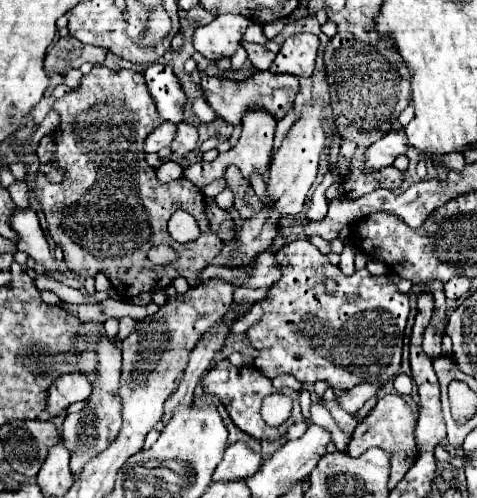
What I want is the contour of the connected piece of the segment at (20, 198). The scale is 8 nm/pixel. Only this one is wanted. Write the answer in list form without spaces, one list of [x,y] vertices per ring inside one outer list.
[[[14,181],[10,187],[8,187],[10,195],[12,195],[12,201],[14,203],[20,203],[20,207],[28,207],[28,185],[26,181]]]

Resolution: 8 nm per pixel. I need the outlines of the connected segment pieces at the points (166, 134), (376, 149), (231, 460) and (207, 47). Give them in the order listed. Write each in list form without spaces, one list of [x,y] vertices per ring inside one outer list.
[[[164,121],[160,127],[156,127],[146,143],[144,143],[144,151],[146,153],[158,153],[162,147],[170,147],[170,143],[174,141],[174,135],[176,135],[176,125],[170,123],[170,121]]]
[[[402,129],[386,133],[382,139],[372,143],[364,151],[364,169],[362,169],[362,173],[368,175],[372,171],[380,171],[380,169],[392,165],[398,155],[406,153],[406,145],[408,145],[408,139],[406,139]]]
[[[236,441],[230,443],[224,451],[222,461],[214,471],[214,481],[232,481],[232,479],[248,479],[262,467],[264,459],[260,453],[250,449],[246,443]]]
[[[222,13],[212,23],[202,25],[194,31],[194,49],[214,61],[222,55],[234,55],[248,25],[250,21],[242,15]]]

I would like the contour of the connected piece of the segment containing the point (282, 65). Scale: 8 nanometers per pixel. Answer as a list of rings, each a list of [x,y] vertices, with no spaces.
[[[298,33],[288,37],[280,47],[270,71],[290,75],[312,75],[320,39],[312,33]]]

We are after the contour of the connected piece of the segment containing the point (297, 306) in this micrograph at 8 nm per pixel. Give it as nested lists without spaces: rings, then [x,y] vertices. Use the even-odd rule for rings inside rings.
[[[296,239],[282,245],[274,253],[274,259],[280,265],[282,275],[268,289],[268,297],[258,301],[258,305],[264,309],[260,321],[246,331],[246,337],[258,351],[254,365],[262,375],[268,375],[268,379],[272,379],[280,373],[288,373],[302,383],[316,383],[324,379],[330,383],[330,387],[352,389],[366,379],[386,383],[398,373],[404,327],[410,313],[408,295],[400,293],[386,275],[376,277],[370,275],[368,269],[354,271],[354,275],[346,277],[338,267],[330,265],[326,255],[322,255],[308,239]],[[326,277],[334,277],[338,283],[334,295],[328,295],[324,289]]]

